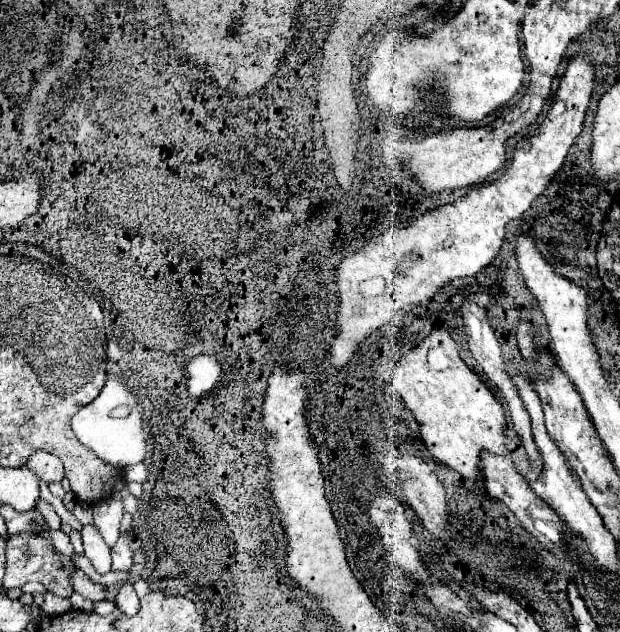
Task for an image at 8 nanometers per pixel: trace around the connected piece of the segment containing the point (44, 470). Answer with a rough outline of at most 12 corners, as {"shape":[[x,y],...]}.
{"shape":[[36,452],[24,464],[44,482],[62,482],[64,464],[58,456]]}

